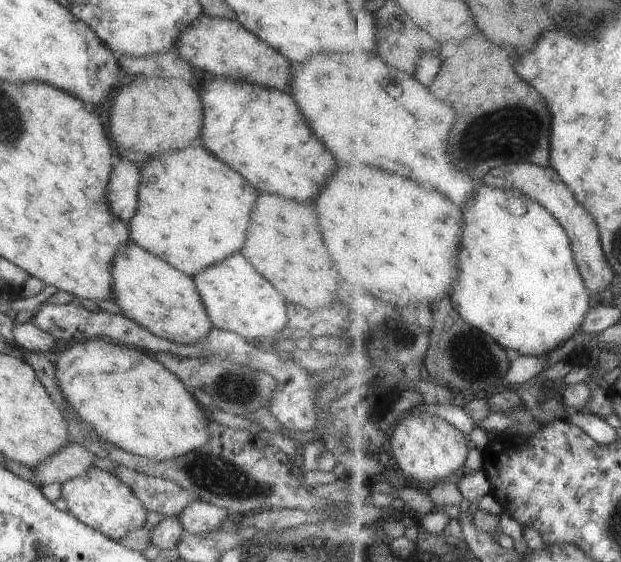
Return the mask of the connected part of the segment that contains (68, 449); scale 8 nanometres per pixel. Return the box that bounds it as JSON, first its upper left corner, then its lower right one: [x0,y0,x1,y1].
[30,443,94,488]

